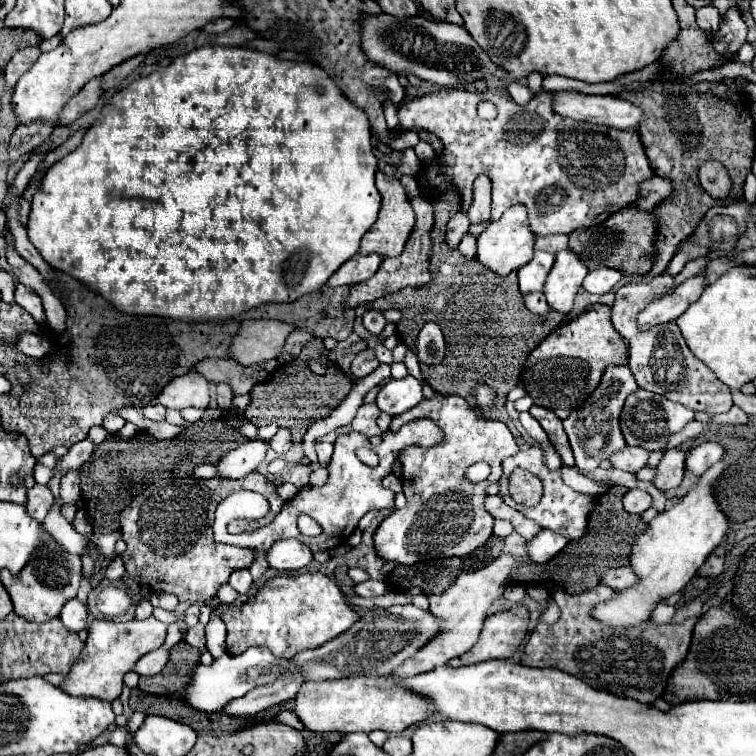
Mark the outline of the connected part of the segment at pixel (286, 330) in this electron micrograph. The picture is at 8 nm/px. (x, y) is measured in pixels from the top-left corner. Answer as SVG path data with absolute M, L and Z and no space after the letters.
M242 321L232 339L230 359L248 367L278 359L292 327L278 321Z

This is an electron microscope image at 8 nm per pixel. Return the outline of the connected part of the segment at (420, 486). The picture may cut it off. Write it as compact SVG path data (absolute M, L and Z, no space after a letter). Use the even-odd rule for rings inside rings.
M458 395L422 399L414 409L394 417L390 431L397 432L418 417L432 417L446 433L446 441L432 449L404 447L398 455L402 463L402 493L408 503L388 515L374 531L376 557L398 565L414 565L442 557L466 557L476 547L482 547L490 539L494 525L494 517L482 509L486 487L500 479L502 459L518 451L518 445L504 423L484 417ZM478 461L486 461L492 467L492 473L484 483L470 483L466 479L466 469Z

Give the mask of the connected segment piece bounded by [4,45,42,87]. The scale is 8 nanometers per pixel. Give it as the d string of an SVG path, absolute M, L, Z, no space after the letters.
M38 45L16 51L16 55L10 59L10 63L8 63L6 69L4 69L4 79L6 79L6 83L12 87L12 85L20 79L20 75L26 73L26 71L34 65L34 61L40 57L40 53L42 53L42 51L40 51Z

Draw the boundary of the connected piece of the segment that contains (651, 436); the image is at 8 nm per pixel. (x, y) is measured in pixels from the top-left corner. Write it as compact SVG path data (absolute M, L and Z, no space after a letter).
M638 389L638 391L630 393L624 403L624 409L620 413L620 429L622 429L622 435L628 445L638 445L648 451L658 451L666 445L668 435L680 431L692 419L694 419L694 411L690 411L688 407L668 401L662 395L654 395L644 389Z

